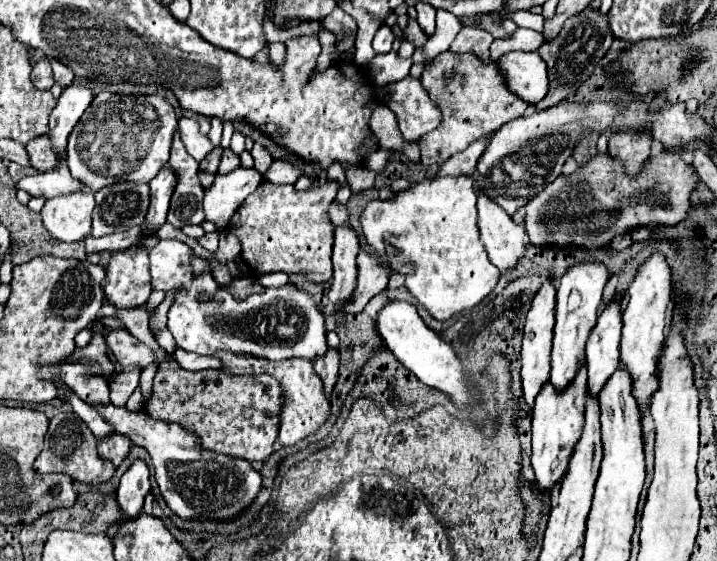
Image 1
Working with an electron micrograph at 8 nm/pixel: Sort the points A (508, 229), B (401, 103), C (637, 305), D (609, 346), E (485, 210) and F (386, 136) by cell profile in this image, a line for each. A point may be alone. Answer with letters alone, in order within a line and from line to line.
A E
B
C
D
F

